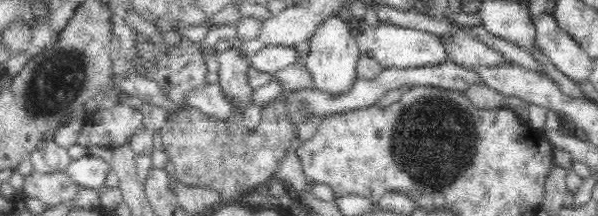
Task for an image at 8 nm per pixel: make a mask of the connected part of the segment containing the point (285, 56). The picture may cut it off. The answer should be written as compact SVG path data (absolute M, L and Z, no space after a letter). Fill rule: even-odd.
M266 46L249 57L251 67L259 73L274 74L295 63L293 46Z

